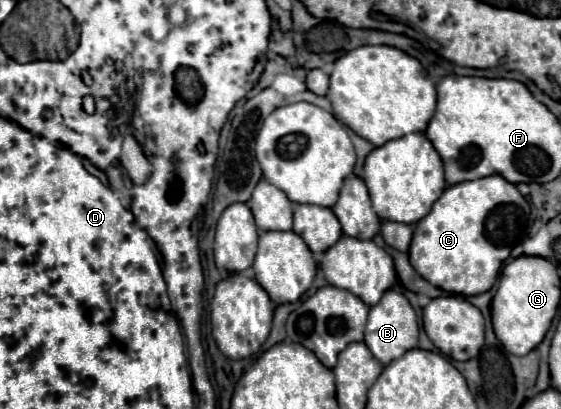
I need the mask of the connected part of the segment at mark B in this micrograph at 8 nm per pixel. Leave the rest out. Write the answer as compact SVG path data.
M391 289L383 295L383 299L375 307L369 309L369 321L365 327L365 345L371 349L371 353L375 353L375 359L379 363L387 365L387 363L399 359L409 349L415 349L417 335L419 335L417 315L403 293L397 293Z

